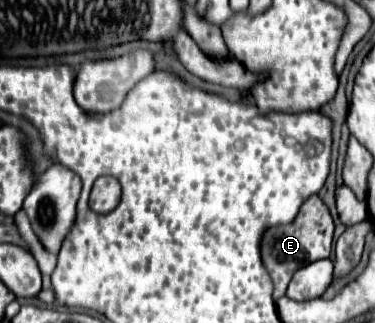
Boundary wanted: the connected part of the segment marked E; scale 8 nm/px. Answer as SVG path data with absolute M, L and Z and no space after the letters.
M317 195L309 197L305 205L301 205L299 215L293 223L271 227L265 233L261 243L261 257L275 283L275 293L273 293L275 299L285 295L285 289L299 267L313 263L317 259L327 259L331 255L331 239L333 239L333 219L327 205Z

